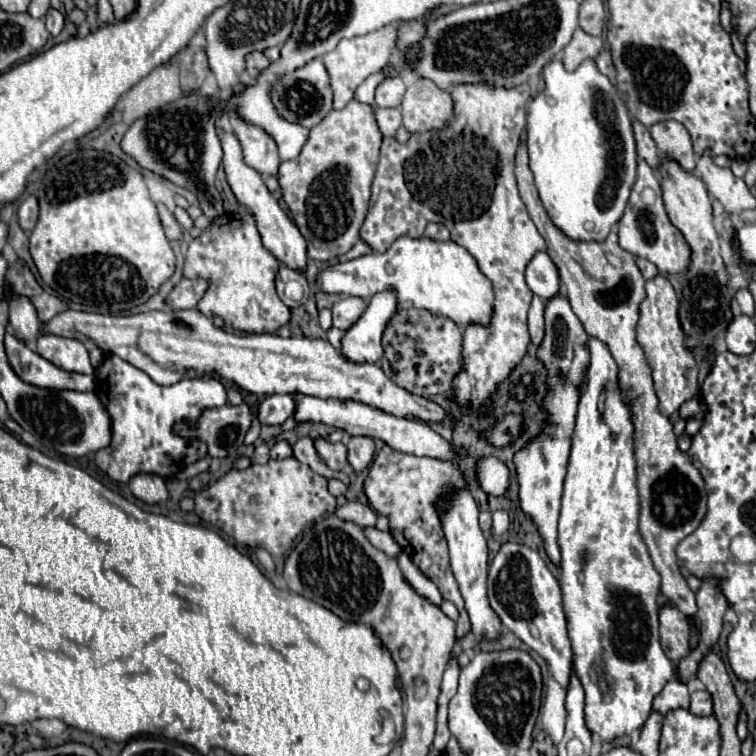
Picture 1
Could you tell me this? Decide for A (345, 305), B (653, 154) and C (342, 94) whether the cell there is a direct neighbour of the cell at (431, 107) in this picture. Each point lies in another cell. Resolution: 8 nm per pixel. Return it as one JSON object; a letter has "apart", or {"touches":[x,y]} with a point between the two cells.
{"A":"apart","B":"apart","C":"apart"}

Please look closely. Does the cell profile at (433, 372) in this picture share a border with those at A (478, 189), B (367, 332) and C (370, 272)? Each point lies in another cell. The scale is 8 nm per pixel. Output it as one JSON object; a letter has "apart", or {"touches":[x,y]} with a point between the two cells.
{"A":{"touches":[460,359]},"B":{"touches":[382,334]},"C":{"touches":[432,313]}}

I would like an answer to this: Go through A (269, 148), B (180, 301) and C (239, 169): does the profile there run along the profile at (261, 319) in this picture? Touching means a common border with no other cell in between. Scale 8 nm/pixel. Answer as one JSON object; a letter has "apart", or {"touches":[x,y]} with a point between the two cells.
{"A":"apart","B":{"touches":[200,279]},"C":{"touches":[261,238]}}

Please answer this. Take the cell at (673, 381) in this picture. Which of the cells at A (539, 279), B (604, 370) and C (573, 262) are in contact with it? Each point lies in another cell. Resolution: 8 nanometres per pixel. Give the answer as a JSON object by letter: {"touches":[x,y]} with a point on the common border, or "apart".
{"A":"apart","B":"apart","C":{"touches":[645,355]}}

